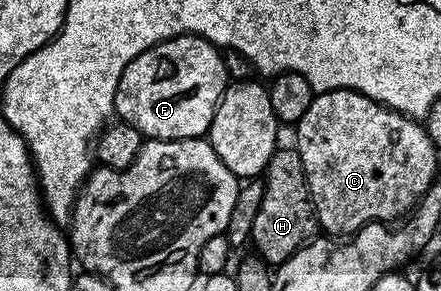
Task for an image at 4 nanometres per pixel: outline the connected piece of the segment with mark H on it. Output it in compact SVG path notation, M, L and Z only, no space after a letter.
M297 148L275 149L266 165L264 197L260 203L260 211L256 211L256 219L252 223L249 240L252 246L254 245L253 252L270 267L283 265L295 251L311 240L319 229L318 217L314 213L314 200L310 198L310 188L306 182L304 163Z

